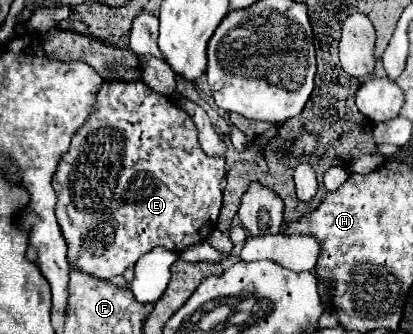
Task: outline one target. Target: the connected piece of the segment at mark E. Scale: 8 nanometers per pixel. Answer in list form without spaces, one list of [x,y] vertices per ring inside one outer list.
[[[105,81],[103,87],[99,89],[99,95],[97,95],[97,111],[73,135],[71,147],[61,157],[59,167],[53,175],[53,189],[57,193],[55,215],[57,215],[57,223],[61,227],[61,233],[63,233],[65,241],[67,241],[67,247],[69,247],[67,259],[69,259],[71,269],[79,269],[79,271],[85,271],[87,275],[109,281],[117,275],[123,275],[125,269],[133,267],[143,253],[147,253],[149,249],[153,249],[157,245],[179,253],[179,251],[183,251],[185,247],[189,247],[193,243],[205,241],[209,237],[209,233],[215,229],[219,209],[221,209],[221,203],[223,203],[223,191],[221,191],[223,175],[225,175],[225,161],[219,159],[219,157],[209,157],[201,151],[193,119],[185,111],[181,111],[181,107],[177,107],[169,97],[165,97],[161,93],[155,93],[143,81],[131,81],[131,83],[127,83],[127,81]]]

